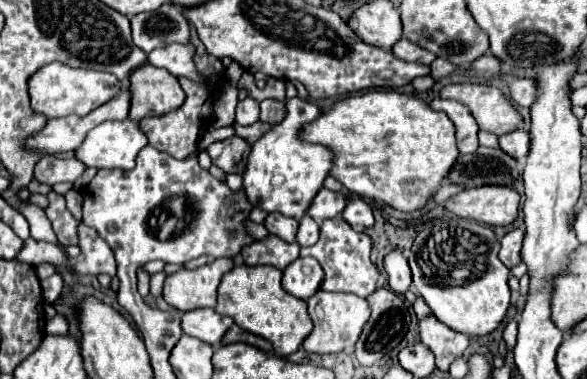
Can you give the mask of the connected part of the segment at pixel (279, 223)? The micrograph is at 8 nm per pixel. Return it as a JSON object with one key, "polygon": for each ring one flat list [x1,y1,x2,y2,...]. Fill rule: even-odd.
{"polygon":[[269,212,263,226,269,230,269,234,273,236,279,236,281,240,285,242,293,242,297,234,297,220,295,218,287,218,287,216,281,216,279,212]]}

